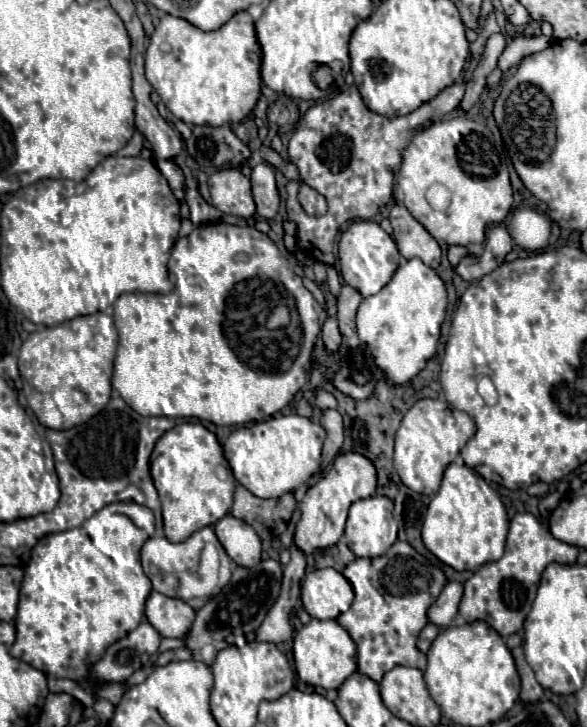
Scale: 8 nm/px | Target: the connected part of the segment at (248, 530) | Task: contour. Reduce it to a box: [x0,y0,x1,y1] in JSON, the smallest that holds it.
[214,515,260,567]

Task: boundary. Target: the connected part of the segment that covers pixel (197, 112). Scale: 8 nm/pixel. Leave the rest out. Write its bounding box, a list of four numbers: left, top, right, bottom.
[146,11,262,125]

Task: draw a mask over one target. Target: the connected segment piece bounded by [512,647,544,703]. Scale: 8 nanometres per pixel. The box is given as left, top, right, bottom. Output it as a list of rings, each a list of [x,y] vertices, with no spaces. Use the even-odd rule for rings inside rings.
[[[522,647],[512,649],[512,655],[514,655],[516,667],[518,667],[518,675],[520,675],[520,681],[522,681],[520,699],[522,699],[524,703],[540,701],[540,699],[544,697],[544,689],[540,687],[540,683],[538,683],[538,681],[536,681],[536,677],[534,677],[534,671],[532,671],[532,669],[530,669],[530,665],[526,663],[526,657],[524,657]]]

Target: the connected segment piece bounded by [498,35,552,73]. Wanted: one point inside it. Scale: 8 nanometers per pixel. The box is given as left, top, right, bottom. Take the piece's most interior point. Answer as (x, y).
(519, 47)

